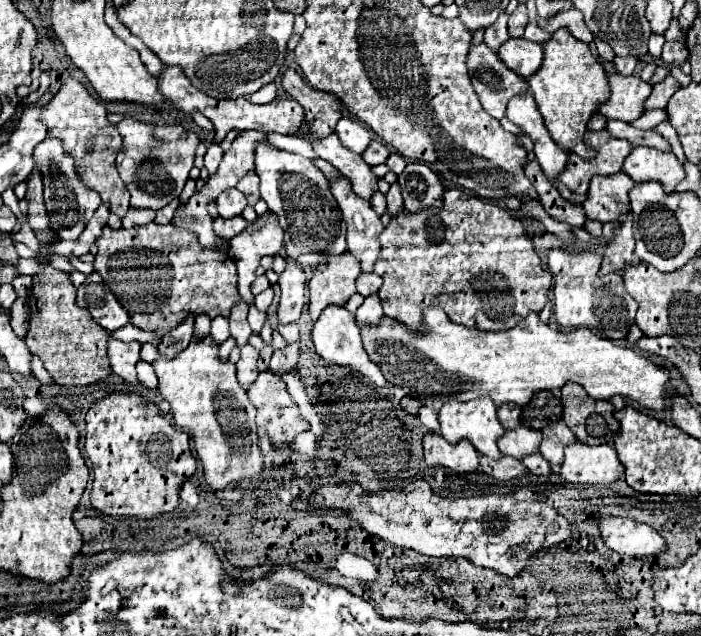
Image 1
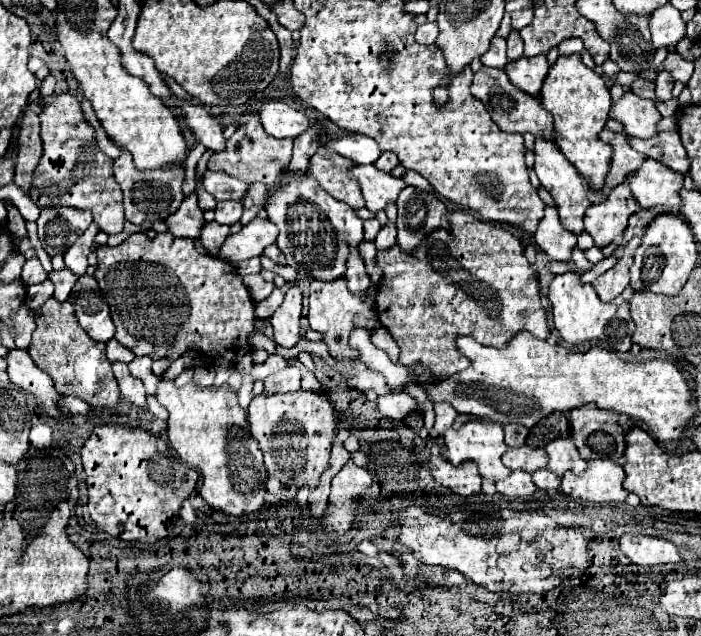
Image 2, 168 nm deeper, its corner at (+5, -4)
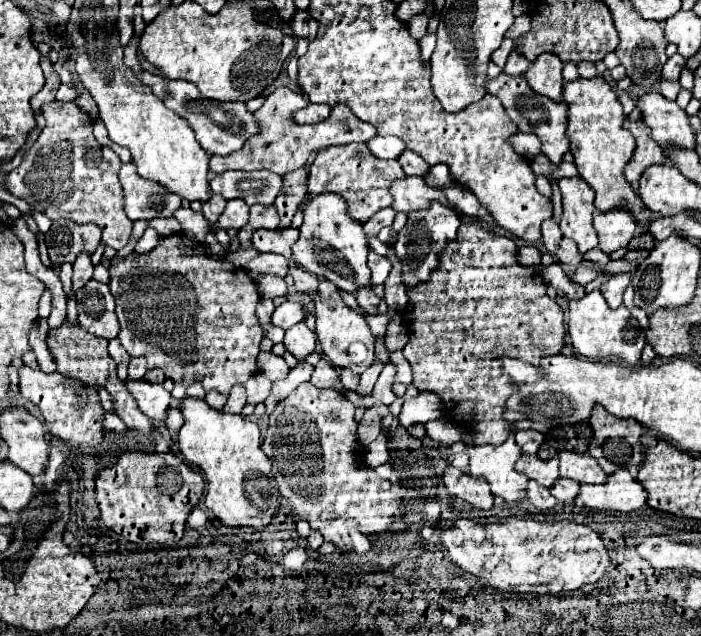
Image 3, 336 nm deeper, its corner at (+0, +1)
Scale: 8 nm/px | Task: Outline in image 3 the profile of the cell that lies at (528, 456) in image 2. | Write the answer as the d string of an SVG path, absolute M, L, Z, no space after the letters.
M524 453L516 461L516 469L524 473L528 479L534 479L544 487L552 487L552 481L558 479L558 459L556 457L542 461L538 455Z

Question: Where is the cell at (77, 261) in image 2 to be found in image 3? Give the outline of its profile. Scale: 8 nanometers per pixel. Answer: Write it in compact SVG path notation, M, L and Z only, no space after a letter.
M80 253L74 261L74 275L72 275L72 287L74 291L78 291L86 281L92 279L92 261L90 261L90 253Z

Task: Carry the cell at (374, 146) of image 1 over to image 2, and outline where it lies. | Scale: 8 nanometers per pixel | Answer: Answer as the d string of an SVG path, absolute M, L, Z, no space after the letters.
M383 152L383 154L379 156L379 160L377 160L373 166L379 168L379 170L383 170L383 172L391 172L397 164L399 164L399 158L395 158L395 154Z

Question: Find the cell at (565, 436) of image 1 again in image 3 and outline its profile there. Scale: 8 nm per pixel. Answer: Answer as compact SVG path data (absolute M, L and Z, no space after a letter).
M560 451L560 477L574 479L578 483L604 483L606 473L600 469L598 461L588 453Z

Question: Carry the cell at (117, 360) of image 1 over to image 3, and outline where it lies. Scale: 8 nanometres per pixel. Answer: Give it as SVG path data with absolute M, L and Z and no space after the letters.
M128 379L126 389L136 399L140 411L154 421L166 419L166 409L170 405L170 393L162 387L162 383L150 383L146 379Z

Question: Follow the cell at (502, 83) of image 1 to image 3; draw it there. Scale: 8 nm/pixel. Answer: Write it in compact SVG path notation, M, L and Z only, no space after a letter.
M500 73L498 77L486 81L486 91L494 97L498 97L508 113L508 117L518 125L520 131L532 131L542 141L542 153L552 161L560 163L562 155L568 151L568 139L566 139L566 105L556 103L544 95L532 93L524 77L512 77L508 73Z

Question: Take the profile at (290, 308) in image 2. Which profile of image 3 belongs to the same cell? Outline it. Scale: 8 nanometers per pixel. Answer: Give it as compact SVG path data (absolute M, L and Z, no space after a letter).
M298 321L290 329L286 329L284 345L286 345L286 351L290 351L294 357L302 359L316 349L316 333L310 331L304 321Z

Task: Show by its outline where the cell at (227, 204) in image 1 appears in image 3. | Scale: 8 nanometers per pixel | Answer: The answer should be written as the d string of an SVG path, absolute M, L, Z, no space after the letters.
M230 199L224 213L218 219L218 227L222 229L230 229L230 227L244 227L248 221L248 205L240 199Z

